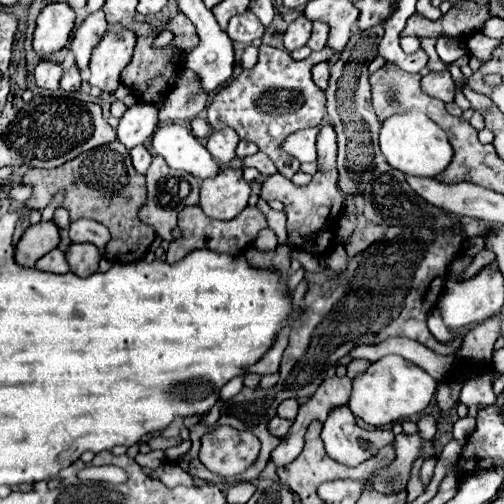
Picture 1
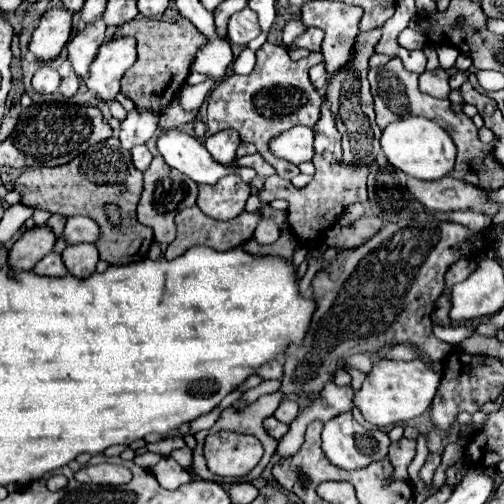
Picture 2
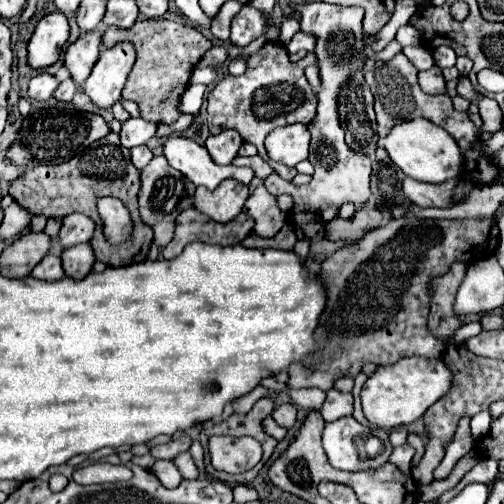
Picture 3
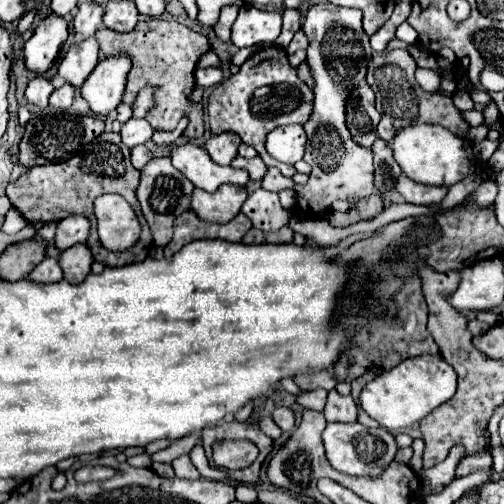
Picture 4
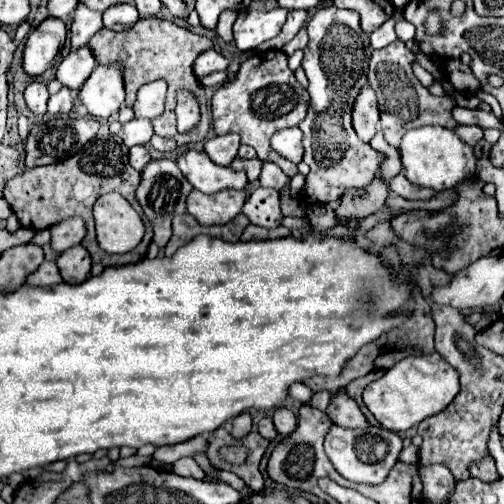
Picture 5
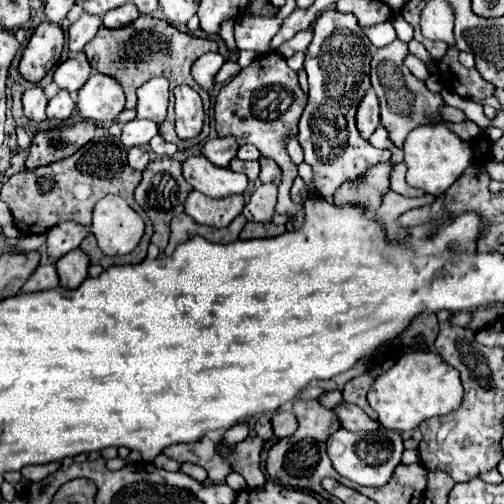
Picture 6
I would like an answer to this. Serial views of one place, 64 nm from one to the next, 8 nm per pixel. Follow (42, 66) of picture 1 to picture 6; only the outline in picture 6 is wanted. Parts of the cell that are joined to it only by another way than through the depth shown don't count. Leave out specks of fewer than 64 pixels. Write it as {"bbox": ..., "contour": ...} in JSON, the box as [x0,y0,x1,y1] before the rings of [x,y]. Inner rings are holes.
{"bbox":[22,84,48,122],"contour":[[[32,84],[24,96],[22,96],[22,104],[24,104],[24,114],[34,120],[34,122],[40,122],[40,120],[46,120],[46,104],[48,104],[48,98],[44,94],[44,90],[38,86],[38,84]]]}

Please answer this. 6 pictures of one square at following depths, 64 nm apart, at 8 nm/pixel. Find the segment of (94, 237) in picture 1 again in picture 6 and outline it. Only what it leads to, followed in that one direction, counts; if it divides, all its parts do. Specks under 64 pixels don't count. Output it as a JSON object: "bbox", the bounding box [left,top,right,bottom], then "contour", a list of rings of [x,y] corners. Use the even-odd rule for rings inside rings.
{"bbox":[48,222,88,260],"contour":[[[60,222],[56,228],[48,230],[48,254],[50,258],[58,260],[66,252],[80,246],[80,242],[86,238],[88,228],[76,222]]]}

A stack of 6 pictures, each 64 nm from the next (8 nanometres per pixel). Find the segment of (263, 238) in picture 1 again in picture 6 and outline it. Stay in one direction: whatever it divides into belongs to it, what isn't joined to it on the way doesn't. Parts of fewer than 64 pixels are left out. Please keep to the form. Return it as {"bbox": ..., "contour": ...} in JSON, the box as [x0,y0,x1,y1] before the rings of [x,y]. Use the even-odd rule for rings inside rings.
{"bbox":[244,184,276,222],"contour":[[[262,184],[252,196],[250,202],[244,206],[244,216],[250,222],[272,222],[276,214],[276,186],[274,184]]]}

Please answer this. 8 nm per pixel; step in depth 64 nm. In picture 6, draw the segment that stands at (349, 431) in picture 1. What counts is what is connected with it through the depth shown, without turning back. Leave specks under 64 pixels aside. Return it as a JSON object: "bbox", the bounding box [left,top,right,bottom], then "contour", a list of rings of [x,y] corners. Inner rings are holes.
{"bbox":[326,428,404,486],"contour":[[[338,428],[328,438],[326,450],[332,460],[334,470],[340,476],[344,476],[360,486],[384,486],[390,480],[394,468],[400,464],[404,446],[402,446],[400,434],[394,430],[378,428],[372,432],[348,432],[346,428]]]}

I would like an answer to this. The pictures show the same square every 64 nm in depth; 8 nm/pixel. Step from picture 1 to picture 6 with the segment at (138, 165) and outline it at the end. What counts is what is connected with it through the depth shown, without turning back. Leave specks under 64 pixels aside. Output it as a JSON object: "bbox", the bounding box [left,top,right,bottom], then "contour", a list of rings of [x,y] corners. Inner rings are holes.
{"bbox":[128,146,150,172],"contour":[[[134,146],[134,148],[128,152],[128,164],[130,164],[134,170],[140,170],[140,172],[142,172],[148,162],[150,162],[150,158],[148,158],[148,150],[146,150],[146,148]]]}

